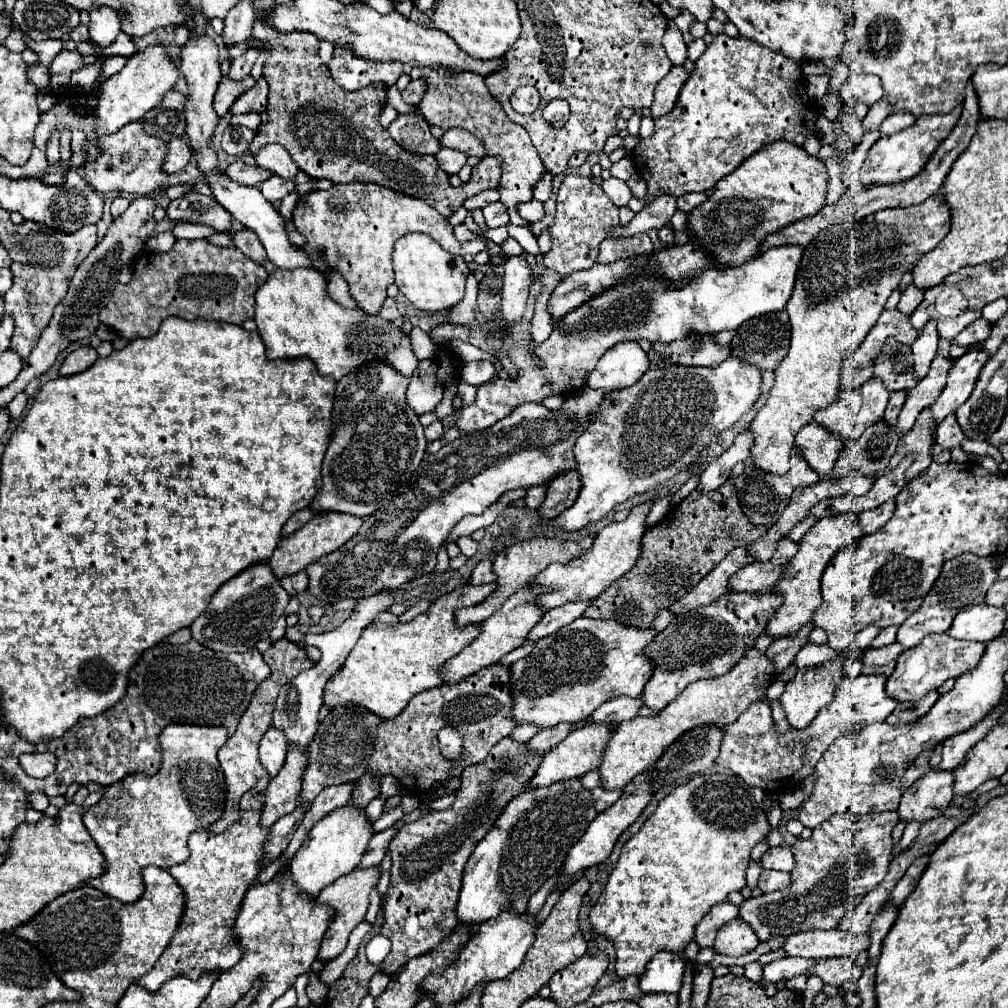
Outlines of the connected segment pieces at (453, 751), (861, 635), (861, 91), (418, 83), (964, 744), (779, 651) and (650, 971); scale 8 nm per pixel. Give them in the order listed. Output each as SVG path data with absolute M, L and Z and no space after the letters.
M446 726L440 730L438 734L438 746L444 758L448 760L460 760L464 754L464 742L462 742L462 734L458 730L454 730L452 726Z
M868 626L868 628L860 630L860 632L854 636L854 646L866 648L866 646L878 636L878 632L880 632L880 628L876 628L876 626Z
M850 74L840 90L840 96L844 102L848 102L848 104L864 102L868 106L878 102L882 98L882 94L884 94L882 82L870 74L862 74L862 76Z
M412 80L412 82L408 84L408 88L402 92L402 100L404 100L408 106L418 106L424 90L426 90L426 82L424 82L424 80Z
M996 706L984 720L980 720L980 722L978 722L974 728L970 728L968 732L962 732L962 734L956 734L956 736L944 740L944 746L942 746L942 762L940 762L936 768L938 768L938 770L954 770L954 768L962 762L962 758L966 756L966 752L968 752L978 740L982 740L982 738L990 732L990 728L992 728L994 724L1000 722L1004 710L1006 710L1006 706Z
M806 624L798 632L798 636L792 634L792 638L778 638L770 644L770 648L766 650L766 656L770 656L770 660L776 664L778 672L782 672L786 666L792 664L798 650L808 642L808 634L812 632L812 628L814 628L814 624Z
M658 952L646 966L644 974L640 976L640 992L642 994L658 994L658 992L676 994L682 986L684 966L686 962L682 954Z

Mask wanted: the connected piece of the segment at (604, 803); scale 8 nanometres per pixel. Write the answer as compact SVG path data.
M594 788L592 790L592 798L596 800L596 810L598 812L610 808L620 796L622 796L622 790L606 790L606 788Z

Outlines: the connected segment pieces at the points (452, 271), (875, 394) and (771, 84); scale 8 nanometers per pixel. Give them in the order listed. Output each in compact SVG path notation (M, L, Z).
M406 234L398 238L392 262L396 272L396 286L416 308L426 312L438 312L458 304L464 298L464 284L470 270L462 256L454 256L442 250L442 246L434 242L434 238L426 234Z
M872 378L870 382L866 382L860 388L840 392L834 404L830 404L814 414L814 420L818 424L822 424L824 428L828 428L830 432L838 434L842 440L858 440L868 426L872 426L874 422L878 422L884 416L888 398L890 398L890 390L886 390L886 386L878 378Z
M726 34L716 36L714 42L708 44L706 52L696 60L696 70L684 84L674 110L656 118L656 132L650 138L644 138L632 150L632 162L648 186L646 200L650 202L662 194L672 194L678 198L688 192L708 192L718 180L734 172L746 158L776 140L788 140L802 146L806 136L818 132L818 110L818 102L810 100L806 94L804 76L798 62L774 50L766 50L754 40L730 38Z

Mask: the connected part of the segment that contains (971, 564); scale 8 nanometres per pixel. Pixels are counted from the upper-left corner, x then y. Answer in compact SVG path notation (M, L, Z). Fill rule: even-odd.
M960 554L954 560L948 560L942 568L940 578L936 580L934 588L928 592L928 596L924 598L924 604L900 626L898 630L898 642L904 648L912 648L916 646L924 636L936 632L936 634L944 634L948 632L948 628L952 626L954 616L960 610L968 610L970 606L982 604L988 588L996 582L998 572L992 568L992 560L994 558L980 558L974 554Z

